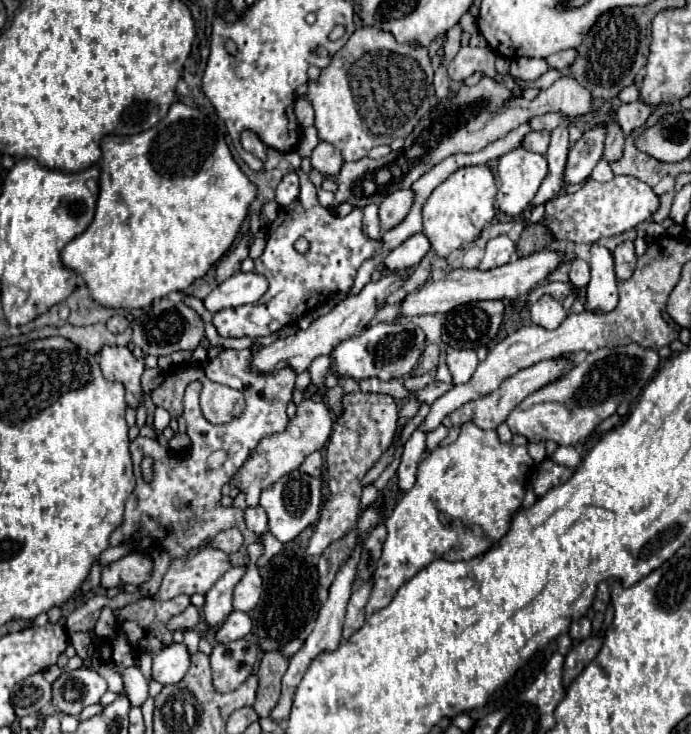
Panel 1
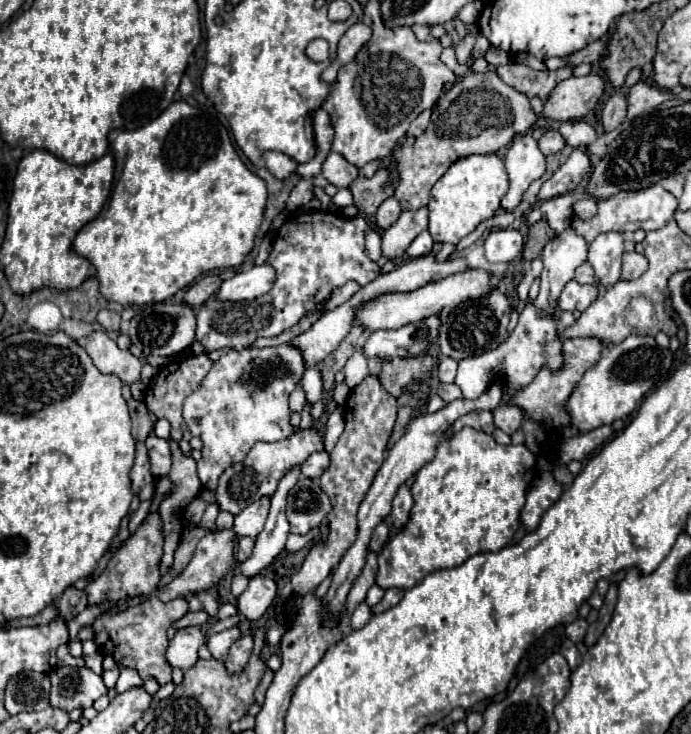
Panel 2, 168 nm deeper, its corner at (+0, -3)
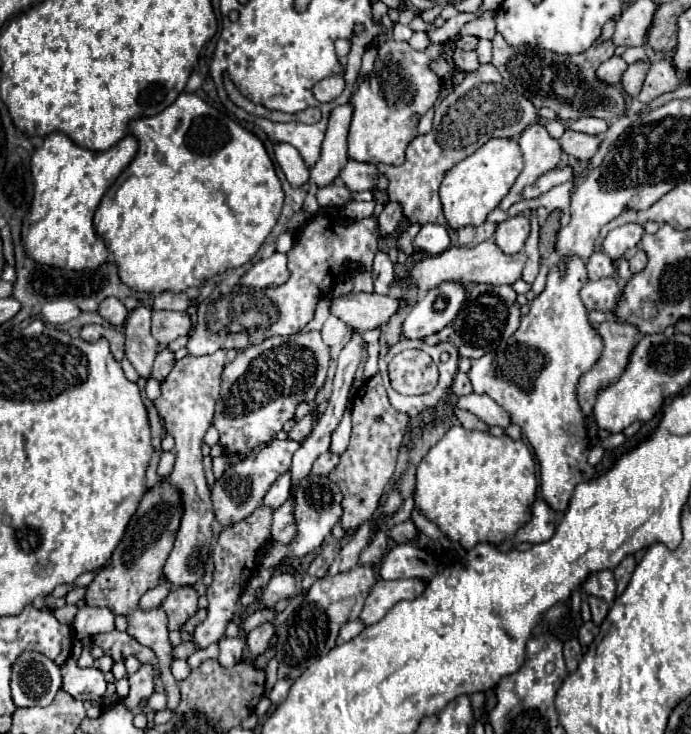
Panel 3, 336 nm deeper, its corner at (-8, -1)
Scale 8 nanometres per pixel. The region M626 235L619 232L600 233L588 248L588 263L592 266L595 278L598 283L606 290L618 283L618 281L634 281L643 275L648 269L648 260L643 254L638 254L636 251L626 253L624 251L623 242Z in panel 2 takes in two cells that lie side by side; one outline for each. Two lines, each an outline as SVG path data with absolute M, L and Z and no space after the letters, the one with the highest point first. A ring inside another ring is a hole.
M606 232L600 233L588 248L588 263L592 266L595 274L595 278L598 283L606 290L621 281L621 255L625 252L623 242L626 239L626 235L619 232Z
M636 251L621 255L621 281L634 281L648 269L648 260Z

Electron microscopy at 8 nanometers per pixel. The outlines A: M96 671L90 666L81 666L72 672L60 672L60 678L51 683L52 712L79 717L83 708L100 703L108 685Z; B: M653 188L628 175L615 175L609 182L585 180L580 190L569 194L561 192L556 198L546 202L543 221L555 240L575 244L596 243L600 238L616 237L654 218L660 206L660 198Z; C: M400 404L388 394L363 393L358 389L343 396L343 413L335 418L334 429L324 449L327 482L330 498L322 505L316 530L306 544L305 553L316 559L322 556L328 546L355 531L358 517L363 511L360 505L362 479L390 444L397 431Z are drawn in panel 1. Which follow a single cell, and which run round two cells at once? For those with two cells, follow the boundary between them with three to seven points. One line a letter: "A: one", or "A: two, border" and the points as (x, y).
A: one
B: one
C: one

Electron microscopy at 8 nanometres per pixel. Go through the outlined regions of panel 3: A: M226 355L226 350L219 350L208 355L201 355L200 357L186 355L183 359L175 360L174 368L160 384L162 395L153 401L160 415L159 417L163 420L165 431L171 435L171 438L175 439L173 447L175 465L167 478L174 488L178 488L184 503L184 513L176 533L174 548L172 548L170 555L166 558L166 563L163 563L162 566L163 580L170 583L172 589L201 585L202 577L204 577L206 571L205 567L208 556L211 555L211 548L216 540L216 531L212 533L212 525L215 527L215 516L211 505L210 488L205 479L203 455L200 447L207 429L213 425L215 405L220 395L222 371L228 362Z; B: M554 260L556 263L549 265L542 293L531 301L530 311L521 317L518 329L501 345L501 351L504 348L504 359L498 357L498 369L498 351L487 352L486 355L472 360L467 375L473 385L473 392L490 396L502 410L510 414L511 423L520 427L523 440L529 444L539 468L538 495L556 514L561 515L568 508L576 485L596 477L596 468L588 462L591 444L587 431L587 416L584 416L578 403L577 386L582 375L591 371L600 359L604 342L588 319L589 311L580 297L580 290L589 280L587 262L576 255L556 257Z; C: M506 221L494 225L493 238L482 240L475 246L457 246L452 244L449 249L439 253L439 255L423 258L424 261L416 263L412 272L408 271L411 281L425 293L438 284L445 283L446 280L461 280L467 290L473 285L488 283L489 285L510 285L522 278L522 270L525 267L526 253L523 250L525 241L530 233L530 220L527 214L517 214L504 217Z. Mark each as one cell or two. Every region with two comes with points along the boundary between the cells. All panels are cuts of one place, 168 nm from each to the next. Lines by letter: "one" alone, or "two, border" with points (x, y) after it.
A: one
B: one
C: two, border (493, 238), (508, 253), (522, 250)

